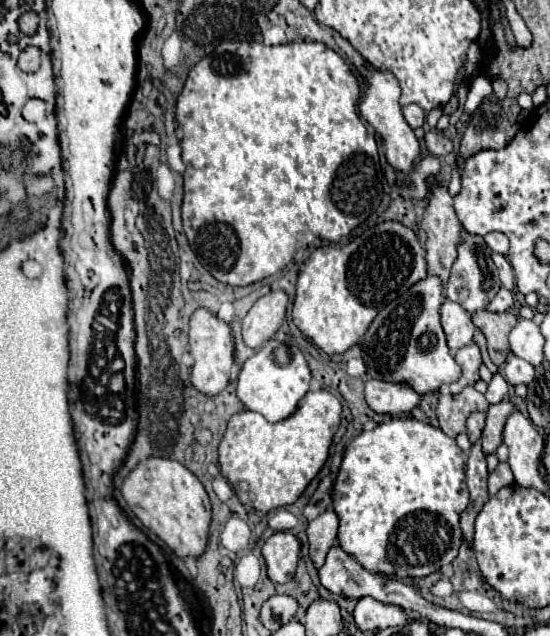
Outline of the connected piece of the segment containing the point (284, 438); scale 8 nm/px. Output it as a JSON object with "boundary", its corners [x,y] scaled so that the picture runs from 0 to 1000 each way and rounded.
{"boundary":[[[591,612],[562,615],[547,627],[540,646],[507,665],[489,665],[478,653],[445,643],[416,659],[405,693],[398,697],[396,731],[402,744],[424,763],[435,788],[464,803],[489,807],[529,794],[591,731],[598,700],[616,675],[616,665],[620,634]]]}

